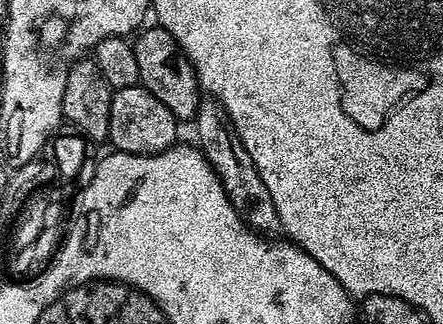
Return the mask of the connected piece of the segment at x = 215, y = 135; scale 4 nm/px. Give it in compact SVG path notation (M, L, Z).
M206 97L199 102L197 123L200 150L212 165L218 180L224 185L228 201L236 209L236 213L245 221L247 227L253 227L259 233L270 233L266 231L274 230L277 232L282 222L276 213L276 205L272 205L268 185L264 185L248 149L244 149L244 145L238 140L230 120L226 118L226 110L217 98Z

